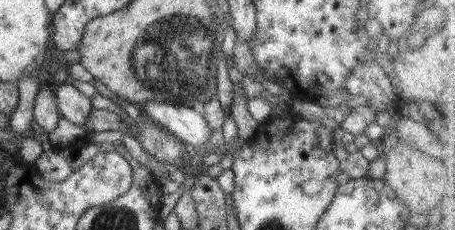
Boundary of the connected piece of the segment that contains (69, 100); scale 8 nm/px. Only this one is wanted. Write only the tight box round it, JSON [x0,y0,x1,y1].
[54,80,93,127]

